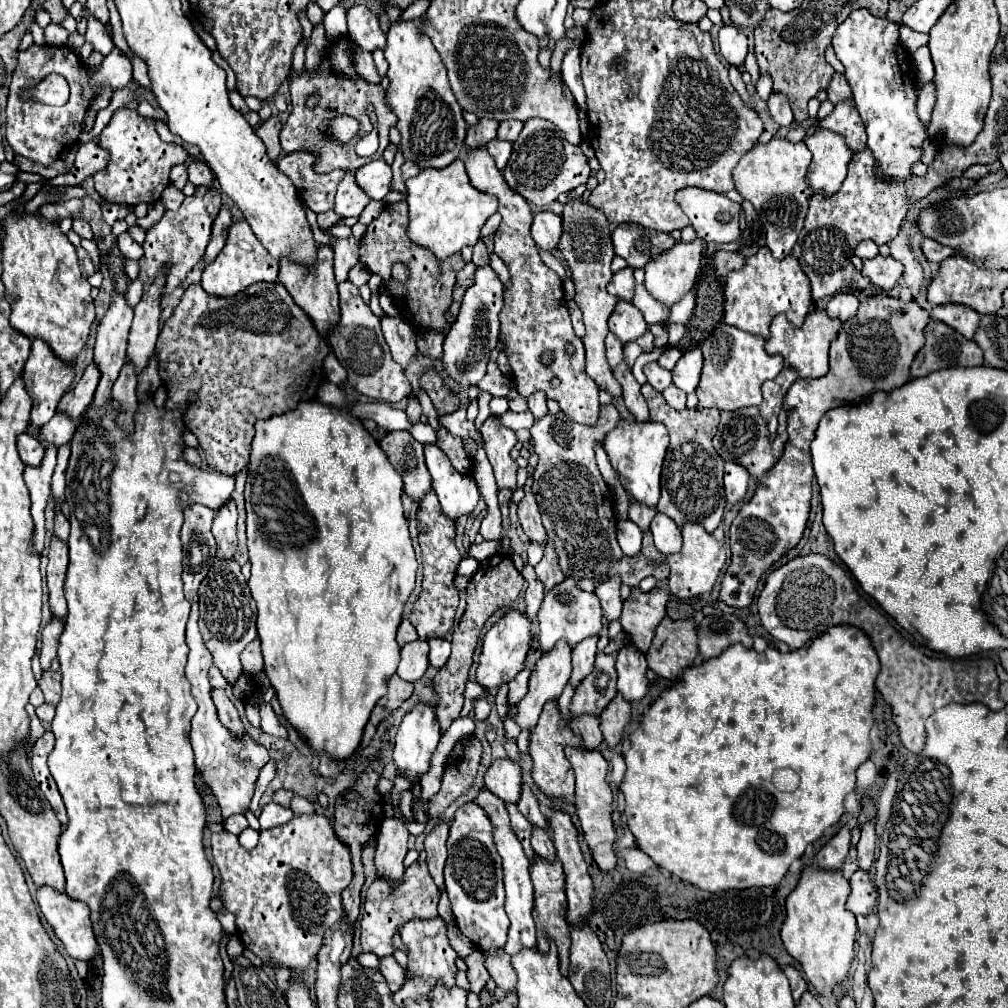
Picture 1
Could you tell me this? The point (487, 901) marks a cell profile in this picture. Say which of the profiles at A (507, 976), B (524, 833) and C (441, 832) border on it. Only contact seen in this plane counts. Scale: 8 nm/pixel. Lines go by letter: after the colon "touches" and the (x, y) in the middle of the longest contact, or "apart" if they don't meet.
A: touches (492, 947)
B: apart
C: touches (446, 856)

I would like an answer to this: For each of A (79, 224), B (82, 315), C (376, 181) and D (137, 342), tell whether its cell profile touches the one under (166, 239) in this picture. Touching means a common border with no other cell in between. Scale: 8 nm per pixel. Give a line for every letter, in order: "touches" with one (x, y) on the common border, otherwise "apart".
A: apart
B: apart
C: apart
D: touches (155, 277)

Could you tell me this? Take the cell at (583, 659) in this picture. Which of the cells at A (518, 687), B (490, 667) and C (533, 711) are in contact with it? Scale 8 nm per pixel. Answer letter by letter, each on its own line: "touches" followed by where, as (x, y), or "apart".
A: apart
B: apart
C: touches (571, 663)

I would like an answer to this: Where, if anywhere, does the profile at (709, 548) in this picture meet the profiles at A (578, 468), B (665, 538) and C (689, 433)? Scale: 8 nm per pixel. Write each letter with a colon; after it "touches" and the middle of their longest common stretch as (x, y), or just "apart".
A: touches (669, 569)
B: touches (681, 543)
C: touches (698, 523)

